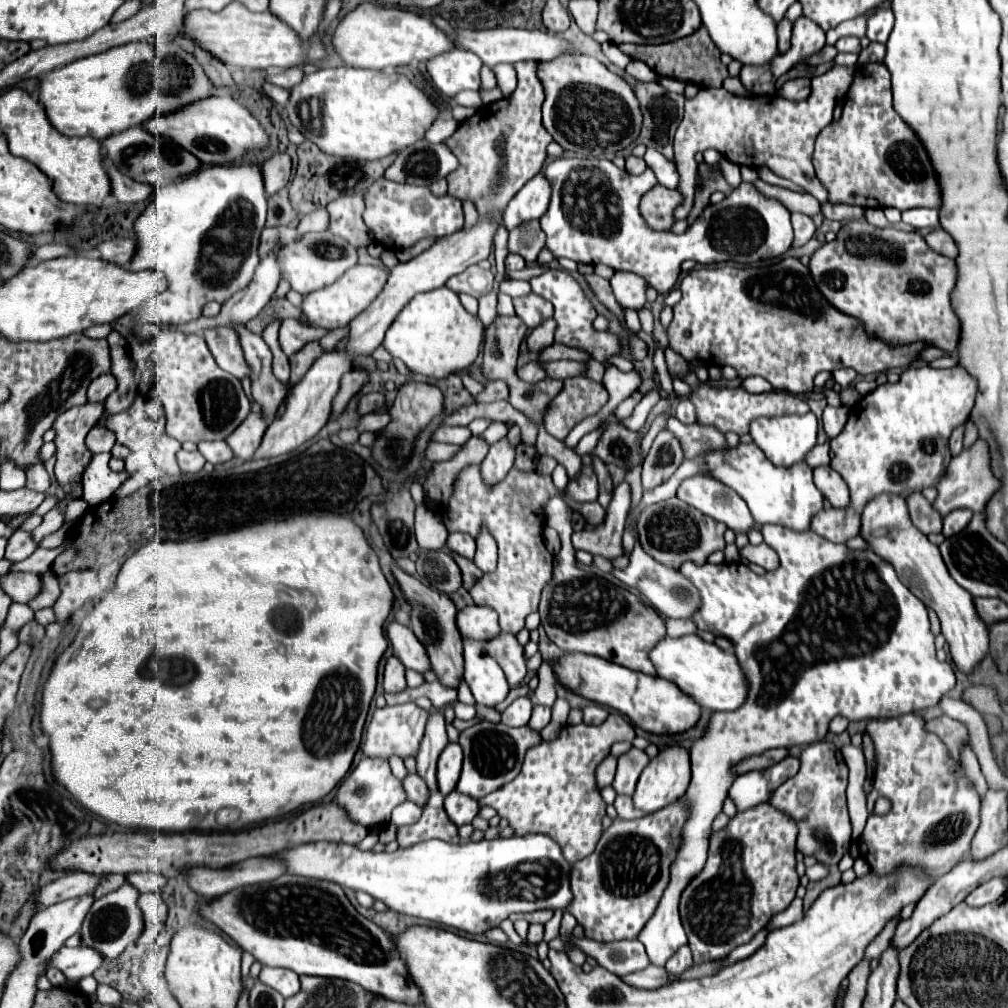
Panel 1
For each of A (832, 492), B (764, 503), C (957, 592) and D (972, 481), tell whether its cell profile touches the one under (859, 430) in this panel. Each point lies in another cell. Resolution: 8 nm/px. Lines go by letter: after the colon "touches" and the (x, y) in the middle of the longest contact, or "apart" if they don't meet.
A: touches (845, 484)
B: touches (814, 516)
C: touches (871, 499)
D: touches (945, 472)

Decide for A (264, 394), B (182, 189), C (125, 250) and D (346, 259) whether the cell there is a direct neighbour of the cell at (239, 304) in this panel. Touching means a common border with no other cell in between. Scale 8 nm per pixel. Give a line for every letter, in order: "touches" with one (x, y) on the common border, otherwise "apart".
A: touches (237, 324)
B: touches (247, 285)
C: apart
D: touches (278, 265)

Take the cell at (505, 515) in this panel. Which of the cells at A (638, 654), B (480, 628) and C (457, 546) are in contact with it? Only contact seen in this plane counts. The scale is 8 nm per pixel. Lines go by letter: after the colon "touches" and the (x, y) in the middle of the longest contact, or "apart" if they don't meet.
A: touches (545, 583)
B: touches (493, 610)
C: touches (463, 532)

